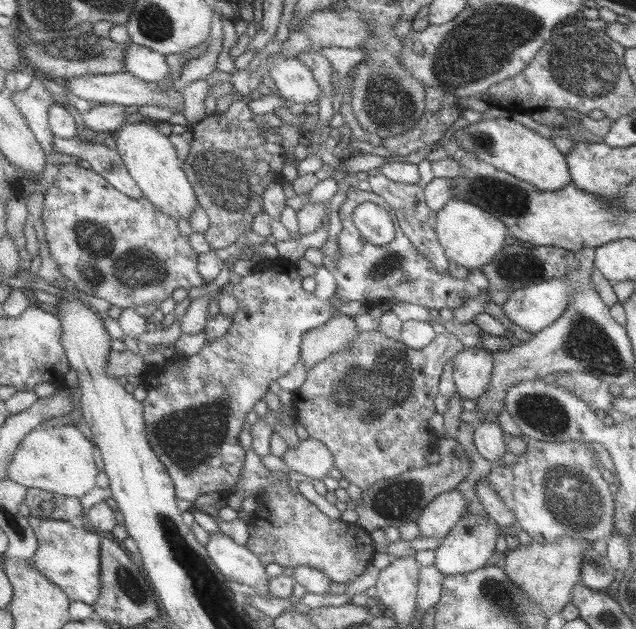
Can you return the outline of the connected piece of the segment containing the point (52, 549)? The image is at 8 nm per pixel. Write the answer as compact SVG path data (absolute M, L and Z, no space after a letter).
M30 516L28 520L40 541L36 559L30 563L60 585L73 601L94 605L103 591L103 534L66 520L36 516Z

